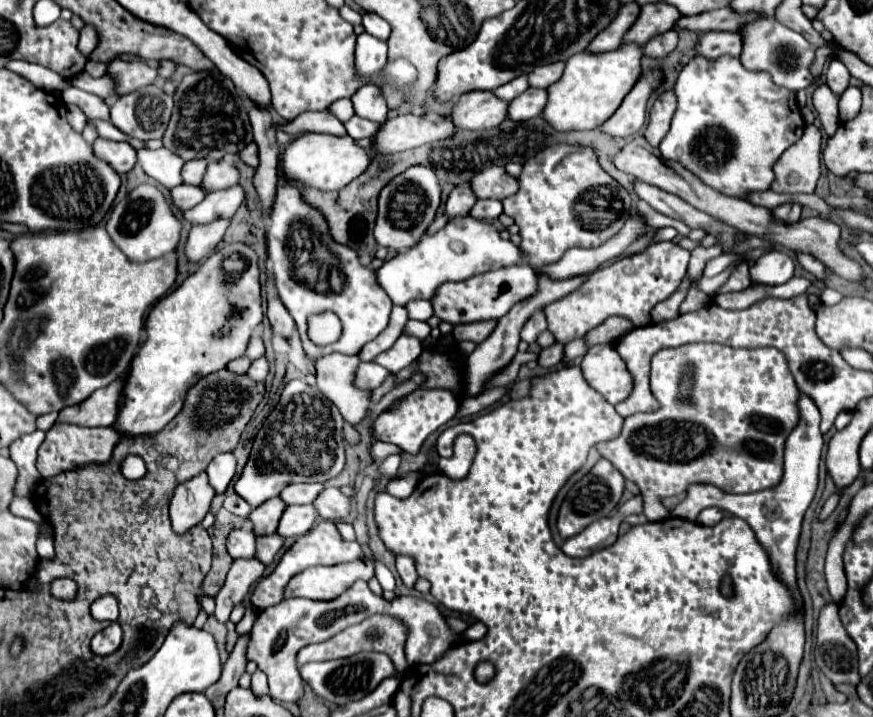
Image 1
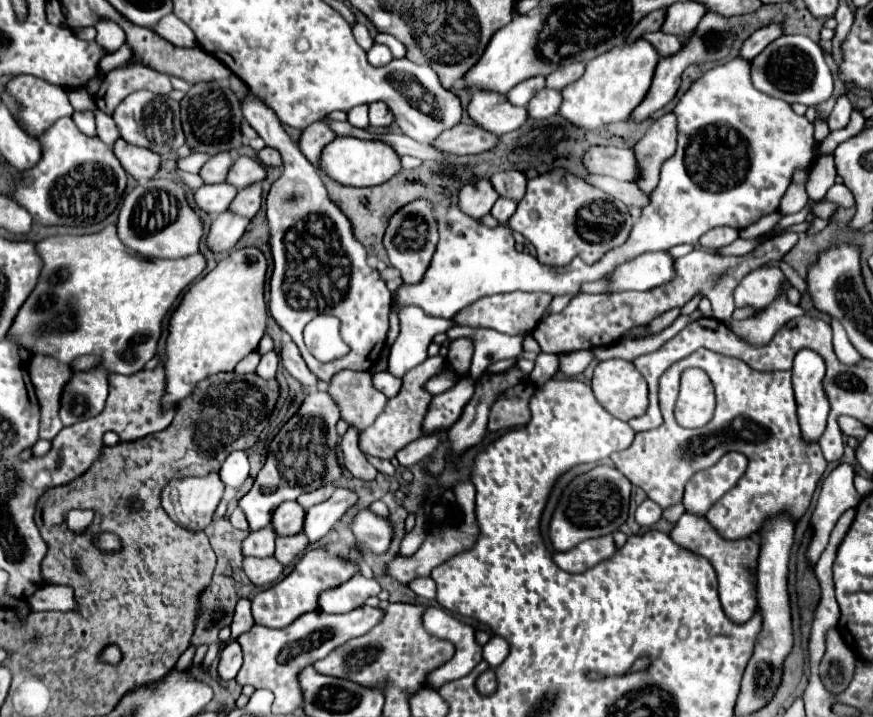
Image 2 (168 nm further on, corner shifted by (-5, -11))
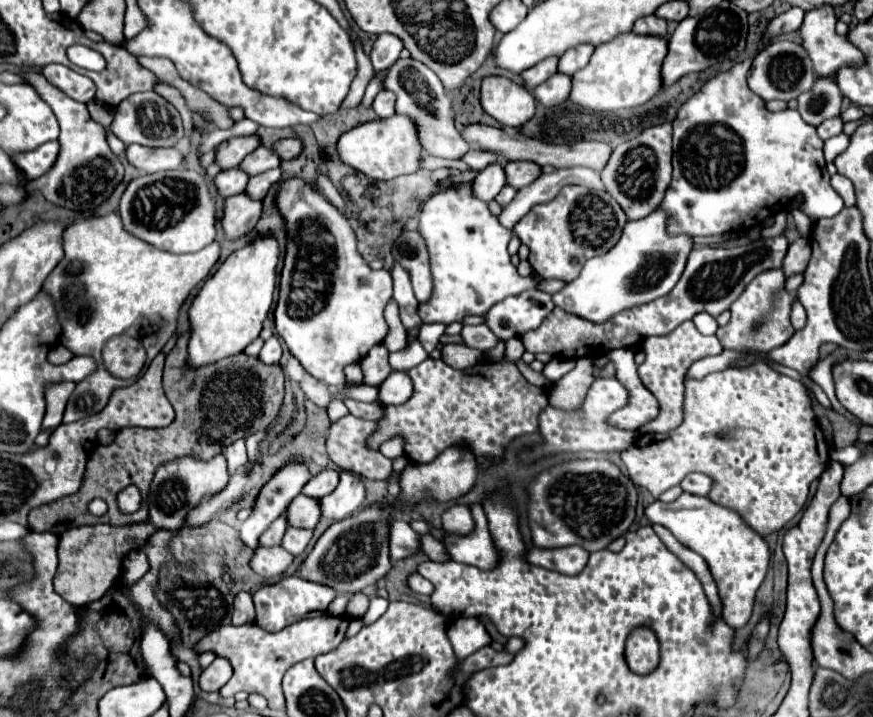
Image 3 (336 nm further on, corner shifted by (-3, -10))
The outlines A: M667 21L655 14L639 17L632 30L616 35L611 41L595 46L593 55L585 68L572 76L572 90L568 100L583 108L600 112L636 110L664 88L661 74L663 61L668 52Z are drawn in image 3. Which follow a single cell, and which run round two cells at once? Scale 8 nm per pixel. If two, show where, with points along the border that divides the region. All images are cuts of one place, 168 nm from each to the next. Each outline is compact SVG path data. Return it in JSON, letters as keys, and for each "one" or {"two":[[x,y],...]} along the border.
{"A":{"two":[[631,30],[638,34],[667,36]]}}

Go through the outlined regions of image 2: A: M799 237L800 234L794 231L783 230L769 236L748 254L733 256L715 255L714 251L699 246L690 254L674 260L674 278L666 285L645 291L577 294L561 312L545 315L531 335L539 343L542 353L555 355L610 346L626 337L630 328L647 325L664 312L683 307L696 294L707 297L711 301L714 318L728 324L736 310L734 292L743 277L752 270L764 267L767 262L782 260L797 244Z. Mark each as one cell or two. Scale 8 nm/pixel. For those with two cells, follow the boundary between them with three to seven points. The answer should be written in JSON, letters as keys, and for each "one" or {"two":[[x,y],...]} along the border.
{"A":"one"}

